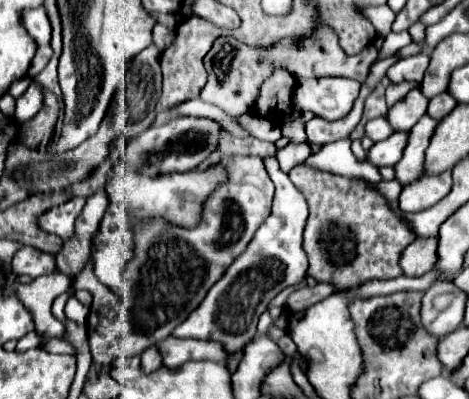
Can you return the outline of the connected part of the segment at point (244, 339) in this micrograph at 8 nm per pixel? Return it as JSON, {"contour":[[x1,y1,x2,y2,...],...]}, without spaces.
{"contour":[[268,157,264,163,272,183,276,185,272,213,260,225,254,239,248,243,248,249,224,271,220,281,214,283,202,305,174,329,174,337,224,341,228,353,238,351,254,339,258,317,266,311,272,297,276,297,284,287,298,285,304,279,308,269,308,259,302,249,302,233,308,219,306,201,302,193,292,185,288,175,280,171,276,157]]}

